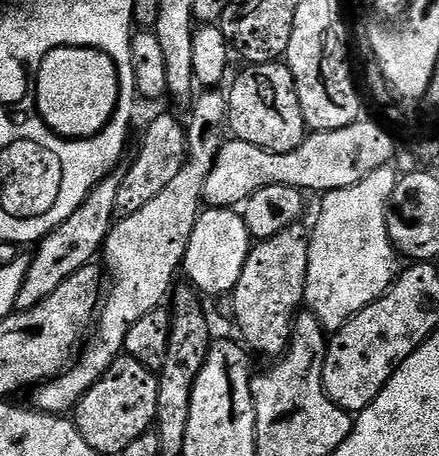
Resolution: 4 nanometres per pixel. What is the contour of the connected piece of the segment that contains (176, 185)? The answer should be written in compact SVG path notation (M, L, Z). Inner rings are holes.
M201 91L191 101L190 107L192 117L186 120L188 158L182 170L178 170L178 175L147 206L142 206L138 214L117 219L112 225L112 232L102 249L102 260L107 275L108 272L112 275L112 285L109 288L107 285L98 312L98 327L87 341L83 349L85 352L79 353L80 361L78 356L75 363L65 368L59 376L44 381L31 393L31 403L36 411L49 412L51 416L71 413L86 390L90 390L90 386L94 386L94 382L98 382L98 378L102 378L102 374L106 374L106 370L110 370L110 366L122 355L130 326L169 299L174 288L172 279L176 272L178 276L181 271L186 246L190 246L190 234L194 234L196 220L202 211L206 178L210 170L214 170L214 162L226 139L228 98L223 91Z

